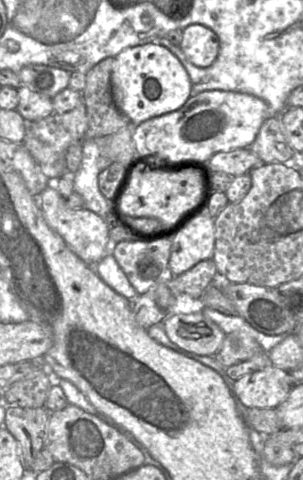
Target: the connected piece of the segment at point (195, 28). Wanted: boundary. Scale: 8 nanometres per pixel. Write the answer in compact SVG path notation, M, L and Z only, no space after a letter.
M191 24L183 29L183 38L178 46L191 64L206 68L216 61L220 42L217 34L207 26Z

